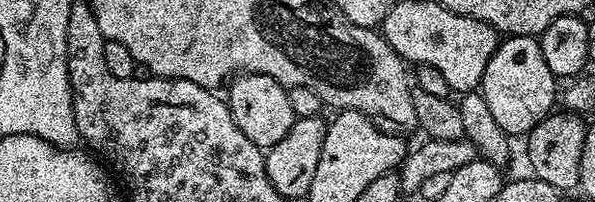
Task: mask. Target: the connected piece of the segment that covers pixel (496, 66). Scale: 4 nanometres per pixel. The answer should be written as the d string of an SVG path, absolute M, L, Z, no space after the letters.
M507 36L499 40L492 59L488 59L488 67L484 67L480 92L496 123L500 123L511 138L518 139L532 132L536 123L544 120L555 108L554 96L560 93L558 85L552 71L548 71L548 62L544 60L544 51L540 51L538 37Z

